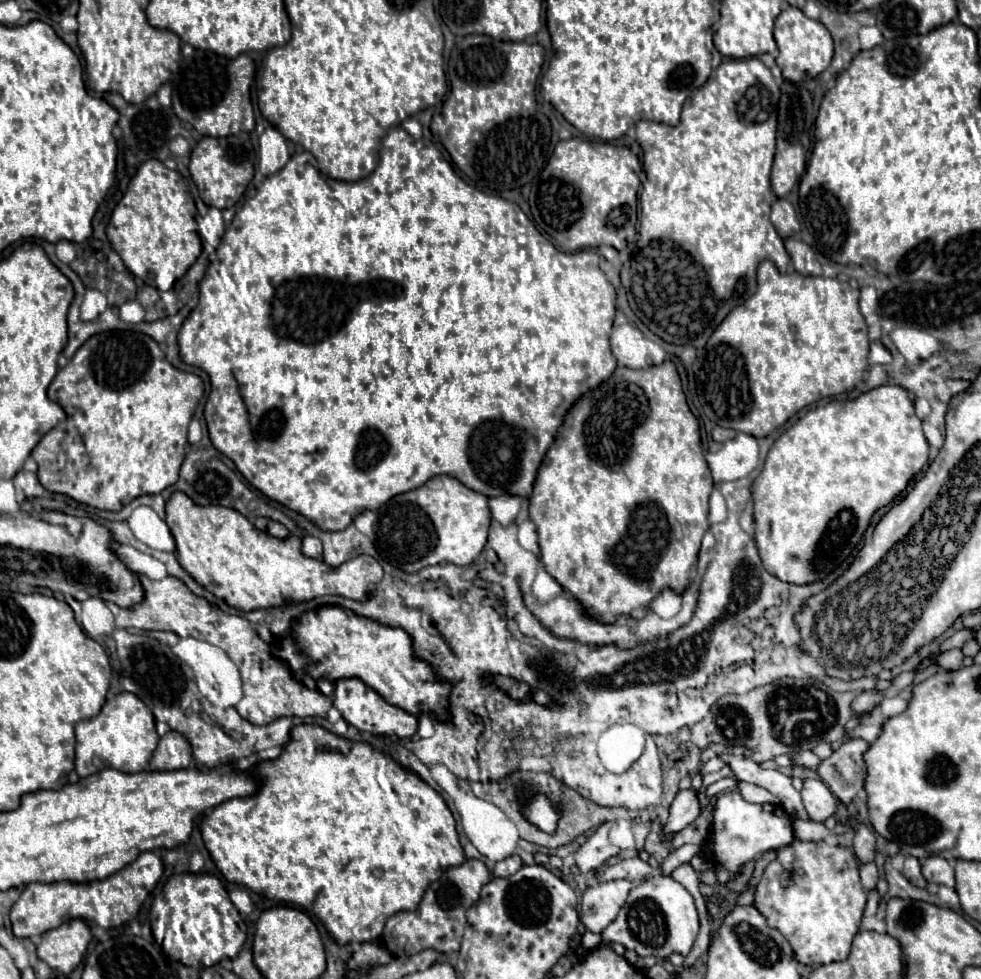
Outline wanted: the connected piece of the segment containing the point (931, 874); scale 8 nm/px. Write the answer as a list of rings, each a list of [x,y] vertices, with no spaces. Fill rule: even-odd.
[[[928,856],[924,862],[922,862],[922,872],[924,872],[924,878],[928,882],[936,882],[936,884],[944,884],[944,886],[950,886],[954,888],[954,868],[952,864],[942,858],[942,856]]]

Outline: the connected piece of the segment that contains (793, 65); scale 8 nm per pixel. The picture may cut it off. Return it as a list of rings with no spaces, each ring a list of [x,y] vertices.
[[[788,6],[786,10],[780,12],[780,16],[776,18],[776,26],[774,26],[774,40],[780,50],[776,64],[780,66],[784,80],[804,82],[804,80],[818,76],[822,70],[830,66],[834,48],[832,48],[832,36],[828,28],[822,22],[808,18],[800,8]]]

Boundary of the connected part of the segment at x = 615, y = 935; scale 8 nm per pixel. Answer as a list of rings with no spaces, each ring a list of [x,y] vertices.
[[[654,876],[644,884],[632,888],[618,918],[602,932],[602,940],[606,944],[620,942],[630,950],[636,950],[638,956],[660,958],[668,958],[670,954],[688,956],[696,942],[698,930],[700,930],[698,910],[690,892],[670,876]]]

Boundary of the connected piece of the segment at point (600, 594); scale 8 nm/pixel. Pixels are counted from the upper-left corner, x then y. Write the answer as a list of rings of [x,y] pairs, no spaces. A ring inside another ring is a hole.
[[[664,360],[658,366],[648,366],[644,370],[632,370],[626,366],[618,366],[614,374],[602,382],[598,388],[582,394],[574,406],[566,414],[566,424],[560,426],[554,444],[548,448],[546,458],[538,470],[534,490],[530,496],[529,519],[534,523],[538,535],[539,557],[550,576],[562,584],[562,588],[570,590],[586,608],[596,616],[596,620],[614,622],[616,616],[630,616],[632,608],[648,606],[650,600],[666,586],[676,592],[684,592],[690,584],[690,568],[698,558],[700,540],[708,530],[708,498],[714,488],[714,480],[710,476],[710,468],[704,460],[700,446],[700,424],[696,416],[690,412],[686,404],[686,396],[680,384],[678,370],[674,362]]]

